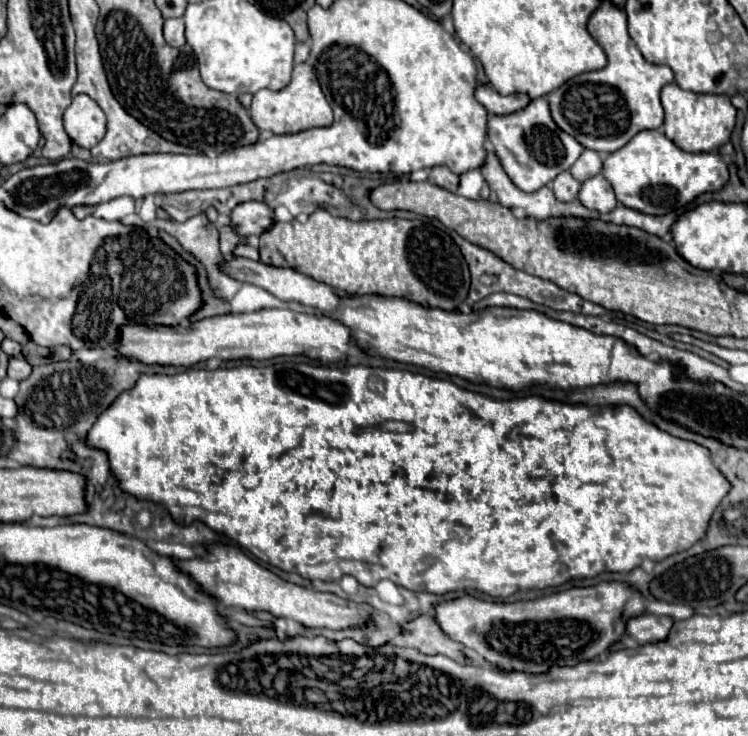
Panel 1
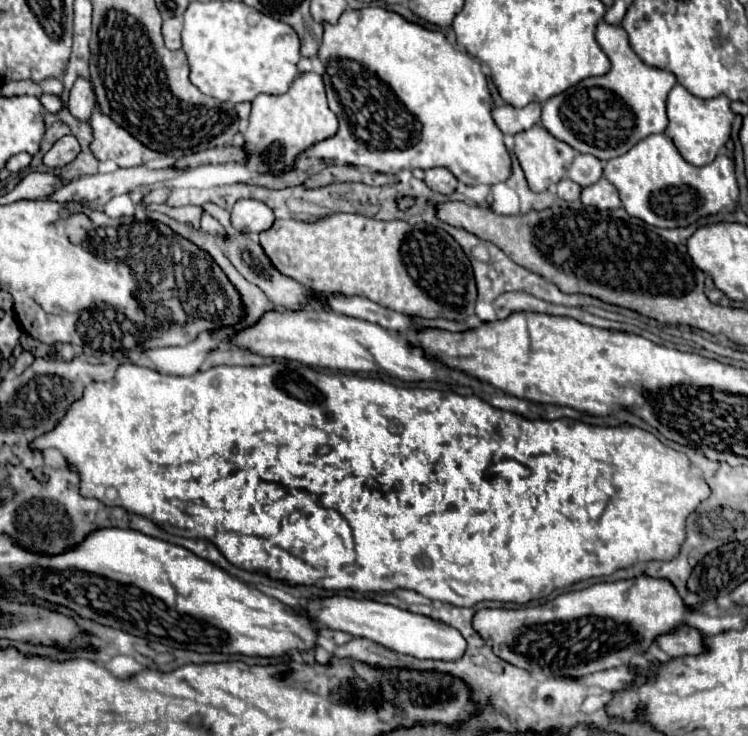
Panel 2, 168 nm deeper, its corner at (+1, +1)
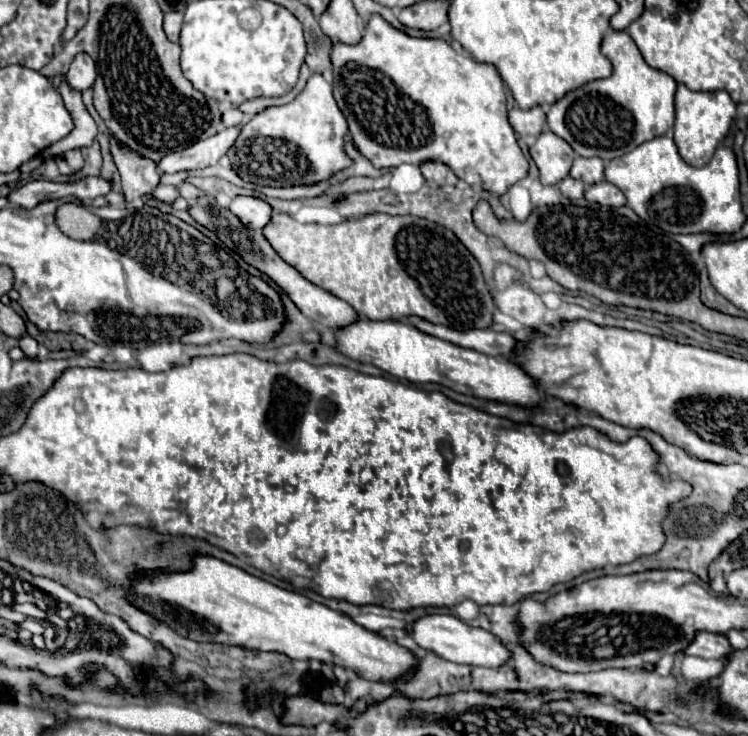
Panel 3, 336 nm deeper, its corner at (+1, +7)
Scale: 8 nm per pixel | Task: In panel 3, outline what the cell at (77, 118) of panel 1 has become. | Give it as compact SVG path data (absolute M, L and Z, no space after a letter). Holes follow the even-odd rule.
M87 53L77 55L71 63L71 67L69 67L65 81L69 83L69 87L73 91L79 91L79 93L93 87L93 83L95 83L95 63L93 63L93 59Z

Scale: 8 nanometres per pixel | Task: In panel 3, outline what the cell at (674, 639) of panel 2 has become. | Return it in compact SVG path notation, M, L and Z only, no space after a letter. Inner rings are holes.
M701 631L697 633L697 637L689 643L689 647L683 653L703 657L703 659L723 659L729 651L731 651L731 645L725 639L725 635Z

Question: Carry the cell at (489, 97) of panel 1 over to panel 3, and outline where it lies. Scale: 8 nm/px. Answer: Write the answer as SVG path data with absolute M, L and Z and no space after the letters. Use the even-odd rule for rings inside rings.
M535 105L527 111L519 109L519 107L513 107L509 113L507 113L507 119L511 123L511 127L521 133L521 135L531 135L531 137L537 137L541 131L543 131L543 123L545 123L545 111L543 107Z

